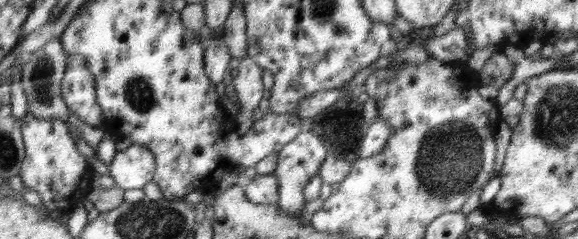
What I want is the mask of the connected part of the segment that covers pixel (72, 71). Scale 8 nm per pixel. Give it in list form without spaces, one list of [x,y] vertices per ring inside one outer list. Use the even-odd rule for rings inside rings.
[[[72,55],[67,63],[61,97],[69,111],[73,111],[83,123],[105,127],[101,107],[97,105],[94,75],[80,56]]]

